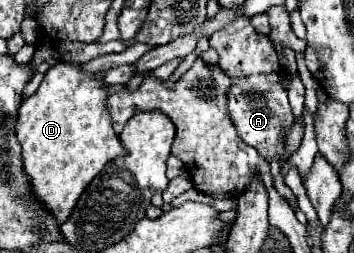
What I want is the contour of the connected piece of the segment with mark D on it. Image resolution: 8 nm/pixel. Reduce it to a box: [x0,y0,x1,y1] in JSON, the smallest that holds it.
[17,62,125,226]

